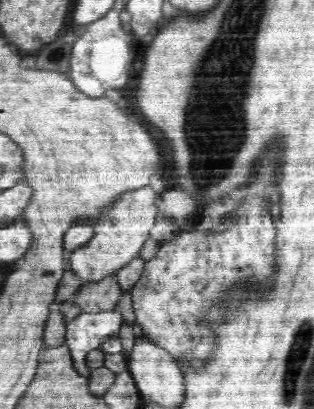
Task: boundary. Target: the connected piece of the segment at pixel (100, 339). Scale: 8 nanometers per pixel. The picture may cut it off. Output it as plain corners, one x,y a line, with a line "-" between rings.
118,312
97,314
81,313
73,322
67,324
65,345
74,357
74,366
81,370
86,378
92,375
88,366
88,355
101,348
108,335
116,333
121,325

